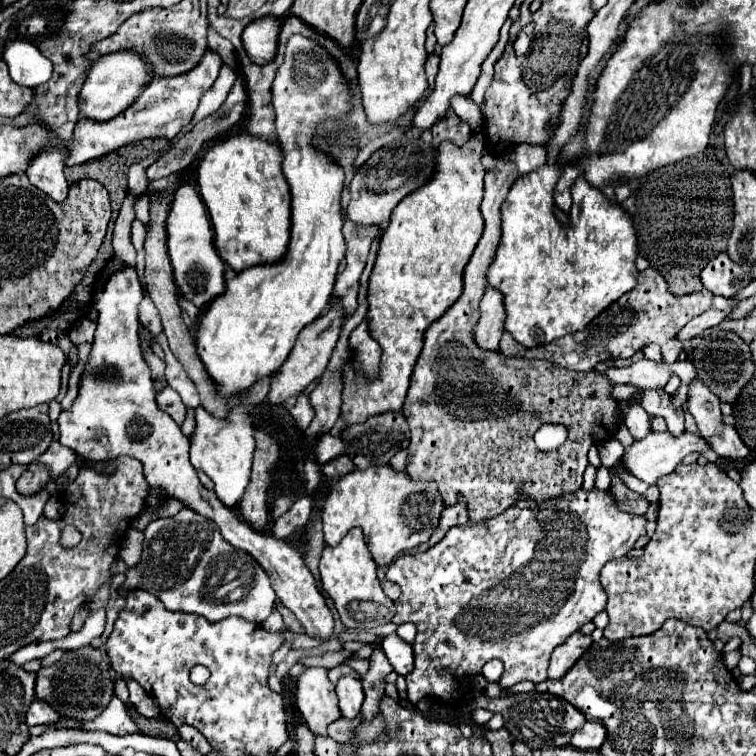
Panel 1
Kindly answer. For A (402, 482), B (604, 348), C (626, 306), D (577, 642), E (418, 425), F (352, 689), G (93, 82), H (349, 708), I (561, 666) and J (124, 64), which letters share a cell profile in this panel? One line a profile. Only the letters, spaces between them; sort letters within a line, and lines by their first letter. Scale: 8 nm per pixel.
A
B C
D I
E
F H
G J

